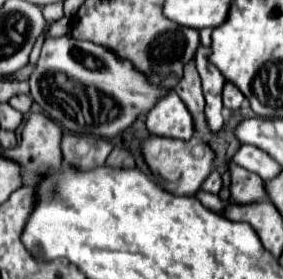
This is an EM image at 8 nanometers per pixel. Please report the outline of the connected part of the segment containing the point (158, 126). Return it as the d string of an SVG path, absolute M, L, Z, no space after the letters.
M175 92L159 100L159 104L147 114L147 130L155 136L179 140L189 140L195 134L193 118Z

